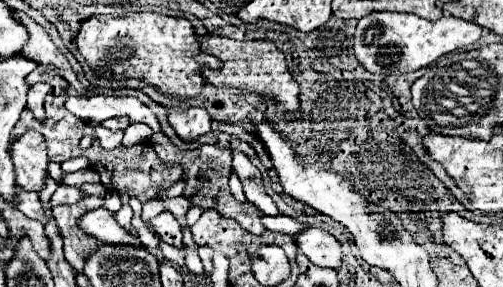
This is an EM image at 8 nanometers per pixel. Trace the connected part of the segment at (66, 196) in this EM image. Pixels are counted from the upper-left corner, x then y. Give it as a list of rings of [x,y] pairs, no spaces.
[[[60,183],[60,185],[58,185],[58,189],[56,189],[56,193],[52,195],[50,203],[52,203],[52,207],[54,207],[54,205],[60,205],[60,203],[72,205],[72,203],[80,201],[82,197],[84,197],[84,191],[80,191],[78,187],[70,187],[70,185]]]

